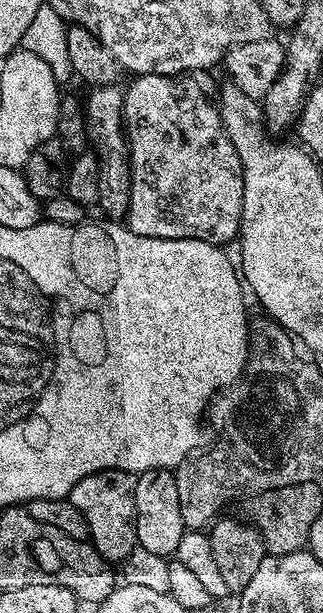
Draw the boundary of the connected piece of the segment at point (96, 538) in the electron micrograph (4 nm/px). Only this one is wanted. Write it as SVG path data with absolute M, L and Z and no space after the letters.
M102 469L93 475L85 475L73 487L70 501L73 507L85 515L85 523L89 523L89 540L96 551L112 563L122 563L139 544L137 539L137 503L135 502L135 477L120 469Z

